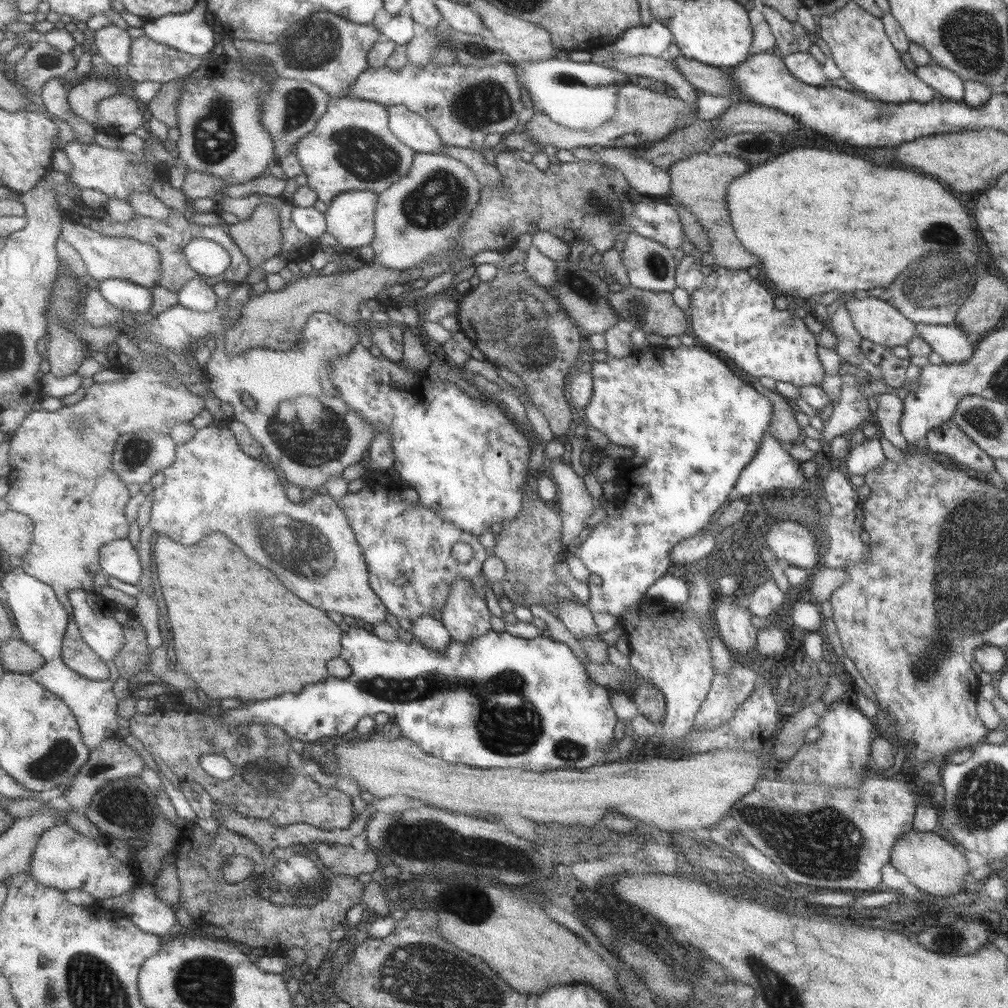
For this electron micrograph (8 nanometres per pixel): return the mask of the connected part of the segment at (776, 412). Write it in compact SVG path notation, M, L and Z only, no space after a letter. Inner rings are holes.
M747 376L747 378L751 380L750 385L754 390L770 403L770 420L766 429L768 434L771 434L781 445L793 443L799 436L799 429L801 429L794 418L795 407L777 392L766 390L759 379L753 382L751 376Z

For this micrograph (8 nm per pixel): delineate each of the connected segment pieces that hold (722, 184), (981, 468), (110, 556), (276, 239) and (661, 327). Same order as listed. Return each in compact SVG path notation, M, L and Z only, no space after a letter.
M702 152L693 153L687 158L679 159L667 168L671 184L669 184L669 194L666 196L674 198L682 208L689 209L695 215L695 219L707 236L709 252L712 251L713 253L713 262L716 268L739 270L757 264L757 258L743 248L743 245L735 236L735 231L731 228L725 196L727 184L733 178L747 172L750 165L752 164L746 160L734 156L711 156L708 152Z
M952 419L927 434L927 448L931 452L945 454L957 461L957 464L976 471L977 477L989 479L988 472L994 469L994 460L986 456Z
M119 538L109 542L102 548L100 570L123 582L139 586L143 564L137 554L137 548L127 538Z
M267 202L263 203L249 220L238 220L228 226L230 235L250 258L252 269L261 278L266 275L261 264L273 256L279 256L283 248L279 210L271 204L266 204Z
M629 284L617 292L609 292L607 303L615 311L617 318L630 323L635 322L637 327L645 333L658 334L664 337L680 336L685 330L688 330L687 313L675 306L671 298L671 293L651 292L651 290L635 288Z

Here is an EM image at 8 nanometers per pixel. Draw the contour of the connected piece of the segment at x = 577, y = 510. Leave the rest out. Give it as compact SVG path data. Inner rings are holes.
M551 460L550 477L557 483L559 511L563 518L563 543L567 556L579 554L579 534L593 512L591 496L585 490L583 479L575 472L570 462Z

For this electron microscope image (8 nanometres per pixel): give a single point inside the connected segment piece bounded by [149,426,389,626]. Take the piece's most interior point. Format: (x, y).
(214, 486)

